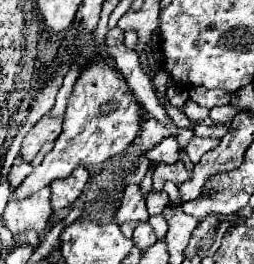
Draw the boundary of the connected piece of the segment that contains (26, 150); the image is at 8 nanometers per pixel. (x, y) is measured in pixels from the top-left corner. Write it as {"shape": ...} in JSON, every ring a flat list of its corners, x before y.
{"shape":[[45,115,41,121,37,121,21,143,21,159,31,161,47,141,55,141,61,133,61,123,63,123,61,117,55,119,49,115]]}

